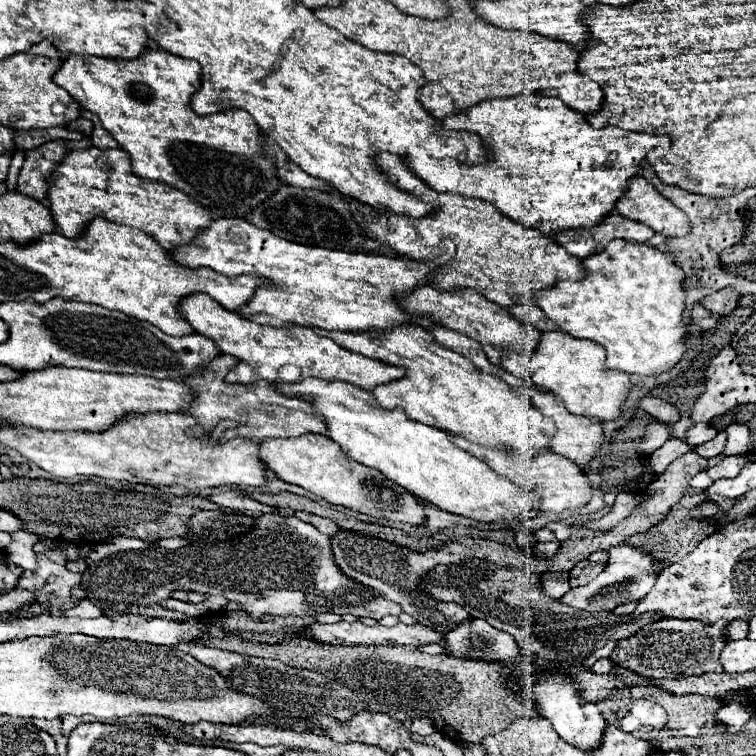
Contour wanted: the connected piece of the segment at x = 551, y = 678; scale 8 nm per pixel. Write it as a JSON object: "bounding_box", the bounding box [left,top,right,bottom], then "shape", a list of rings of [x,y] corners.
{"bounding_box":[533,668,607,750],"shape":[[[563,668],[539,672],[533,686],[533,694],[541,714],[553,724],[555,732],[563,740],[567,740],[567,744],[573,744],[579,750],[599,748],[599,744],[603,742],[603,728],[607,728],[607,722],[595,704],[589,704],[583,700],[583,696],[579,696],[575,682],[567,676],[567,672],[563,672]]]}

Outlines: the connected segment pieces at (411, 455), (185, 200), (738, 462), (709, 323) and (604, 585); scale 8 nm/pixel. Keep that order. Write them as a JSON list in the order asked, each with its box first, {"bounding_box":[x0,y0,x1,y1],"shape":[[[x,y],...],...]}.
[{"bounding_box":[297,378,539,524],"shape":[[[307,378],[303,384],[307,394],[299,394],[297,398],[307,400],[325,416],[329,438],[335,440],[351,460],[383,472],[389,480],[411,490],[419,500],[483,524],[537,518],[539,496],[535,496],[535,492],[515,488],[515,484],[501,478],[483,460],[455,446],[443,430],[439,432],[437,428],[409,420],[401,408],[381,408],[369,392],[353,388],[353,384],[347,382]]]},{"bounding_box":[47,146,213,252],"shape":[[[91,146],[87,150],[71,150],[53,172],[47,200],[59,232],[67,238],[81,236],[87,224],[101,216],[109,222],[133,226],[151,234],[169,252],[189,244],[197,232],[213,222],[209,210],[193,202],[185,192],[167,184],[139,180],[131,172],[129,154],[121,148],[99,150]]]},{"bounding_box":[707,456,747,480],"shape":[[[727,456],[727,458],[723,458],[717,466],[709,468],[707,474],[709,474],[713,480],[719,480],[719,478],[735,478],[745,464],[747,464],[747,460],[745,460],[743,456]]]},{"bounding_box":[691,304,723,330],"shape":[[[697,304],[697,306],[693,308],[691,318],[693,318],[693,324],[695,324],[695,326],[701,326],[701,328],[709,330],[709,328],[715,328],[715,326],[717,326],[717,322],[719,322],[723,316],[713,314],[711,310],[707,310],[707,308],[703,308],[701,304]]]},{"bounding_box":[559,546,661,612],"shape":[[[615,546],[609,550],[609,562],[607,562],[605,570],[593,582],[579,586],[579,588],[571,588],[565,596],[559,598],[559,602],[567,604],[571,608],[577,608],[577,610],[585,610],[585,612],[603,612],[603,610],[611,612],[619,604],[647,596],[647,592],[651,592],[659,572],[661,570],[657,566],[657,558],[653,558],[645,550],[631,550],[629,546]]]}]

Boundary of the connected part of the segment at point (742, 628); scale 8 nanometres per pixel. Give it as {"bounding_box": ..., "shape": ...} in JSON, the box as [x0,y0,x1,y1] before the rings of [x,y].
{"bounding_box":[727,620,749,638],"shape":[[[735,620],[727,626],[727,636],[729,638],[747,638],[747,632],[749,632],[749,628],[747,628],[745,620]]]}

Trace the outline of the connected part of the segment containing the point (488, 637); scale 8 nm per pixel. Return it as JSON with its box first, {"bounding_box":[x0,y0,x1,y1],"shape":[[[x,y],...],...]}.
{"bounding_box":[445,620,523,662],"shape":[[[473,620],[457,626],[445,636],[447,654],[455,658],[473,660],[499,660],[499,662],[521,662],[523,652],[515,648],[515,640],[497,632],[483,620]]]}

